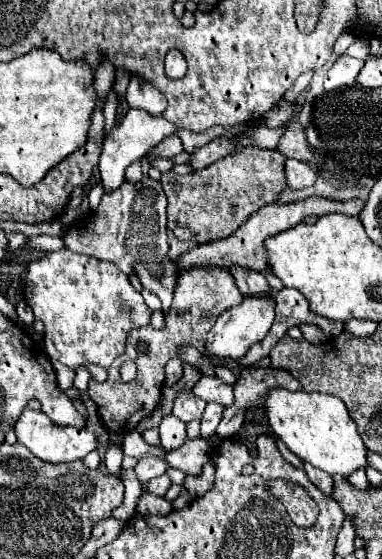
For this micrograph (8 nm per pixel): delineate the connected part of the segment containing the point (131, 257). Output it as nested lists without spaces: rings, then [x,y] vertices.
[[[144,177],[138,183],[124,181],[116,191],[103,195],[96,211],[64,231],[64,245],[66,249],[82,255],[108,259],[126,275],[134,273],[144,289],[160,297],[162,313],[166,313],[178,279],[178,265],[168,257],[170,245],[166,241],[166,207],[168,201],[160,181],[150,177]]]

